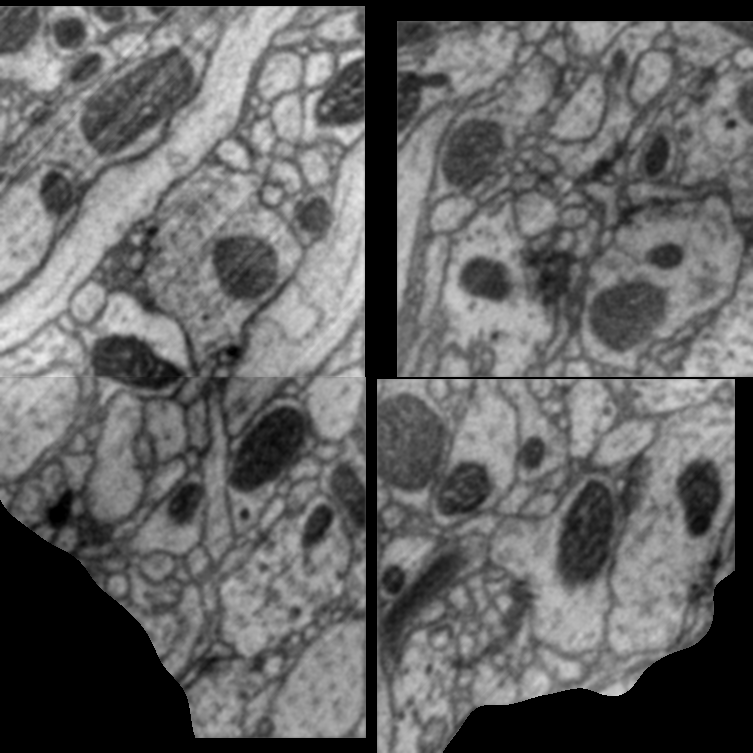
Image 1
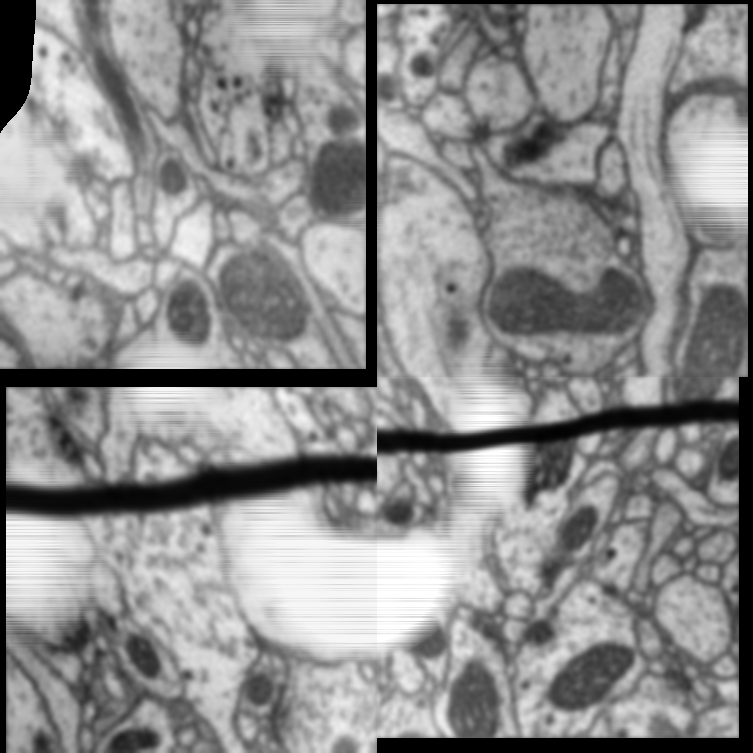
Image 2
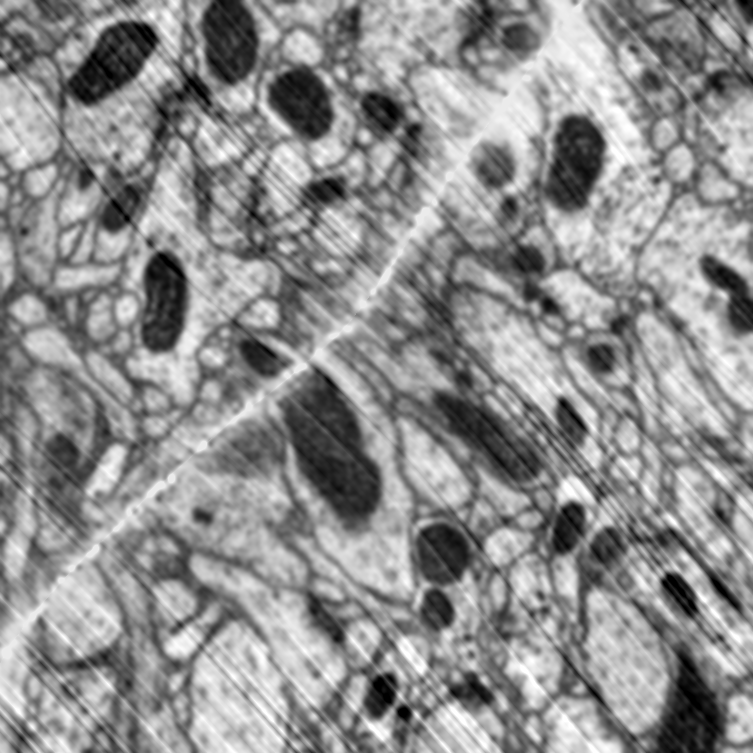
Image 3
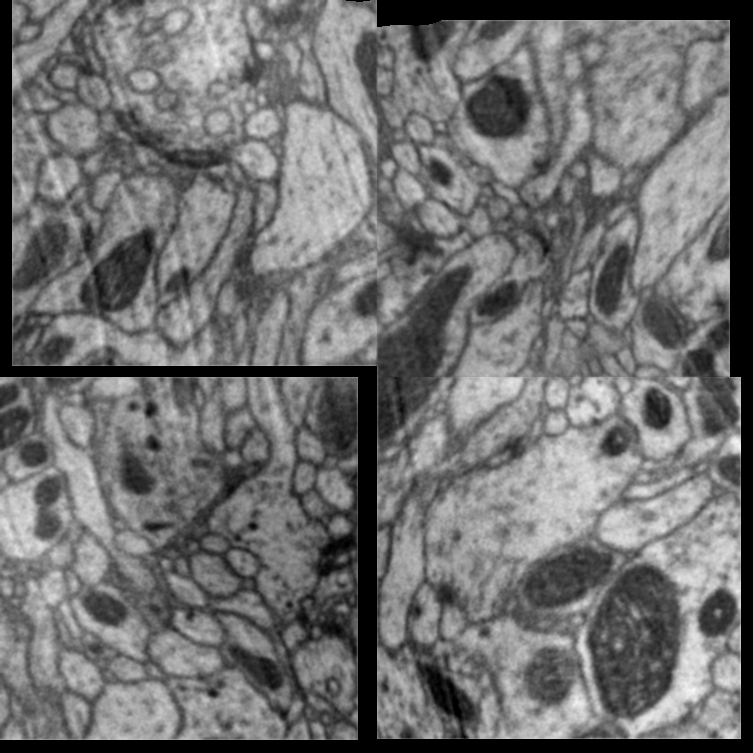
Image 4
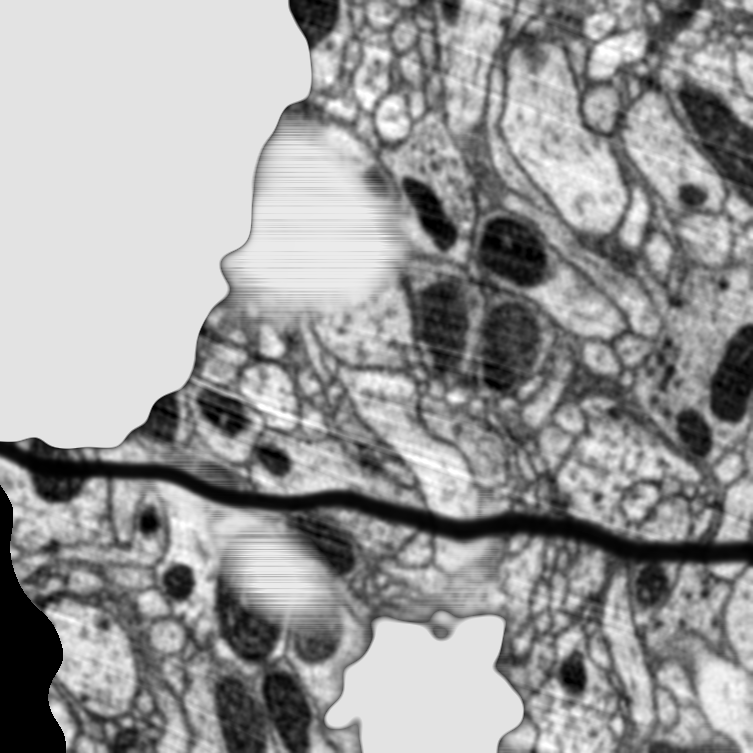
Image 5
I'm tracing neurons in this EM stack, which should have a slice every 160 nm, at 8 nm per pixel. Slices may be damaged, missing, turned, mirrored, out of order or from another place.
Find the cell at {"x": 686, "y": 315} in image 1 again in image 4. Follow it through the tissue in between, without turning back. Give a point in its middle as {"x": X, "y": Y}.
{"x": 540, "y": 713}

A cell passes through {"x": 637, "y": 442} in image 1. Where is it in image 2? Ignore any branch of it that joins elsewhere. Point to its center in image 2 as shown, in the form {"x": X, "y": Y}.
{"x": 116, "y": 451}

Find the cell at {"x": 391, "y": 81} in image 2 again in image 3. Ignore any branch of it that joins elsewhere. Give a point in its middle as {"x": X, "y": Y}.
{"x": 414, "y": 652}

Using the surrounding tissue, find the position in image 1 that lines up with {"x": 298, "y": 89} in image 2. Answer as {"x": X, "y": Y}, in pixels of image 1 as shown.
{"x": 252, "y": 533}

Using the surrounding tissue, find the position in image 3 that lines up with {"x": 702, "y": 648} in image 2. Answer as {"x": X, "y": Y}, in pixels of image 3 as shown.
{"x": 6, "y": 85}

